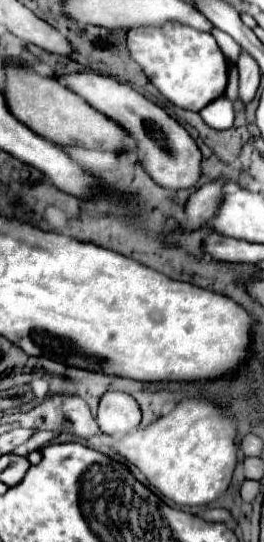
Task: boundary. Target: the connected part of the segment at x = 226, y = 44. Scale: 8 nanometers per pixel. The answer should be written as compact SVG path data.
M213 28L213 30L211 30L211 34L215 36L215 40L217 40L217 44L219 44L221 52L225 54L225 58L227 58L229 62L237 62L239 52L241 52L241 46L239 46L239 44L229 36L229 34L225 34L225 32L217 30L217 28Z

